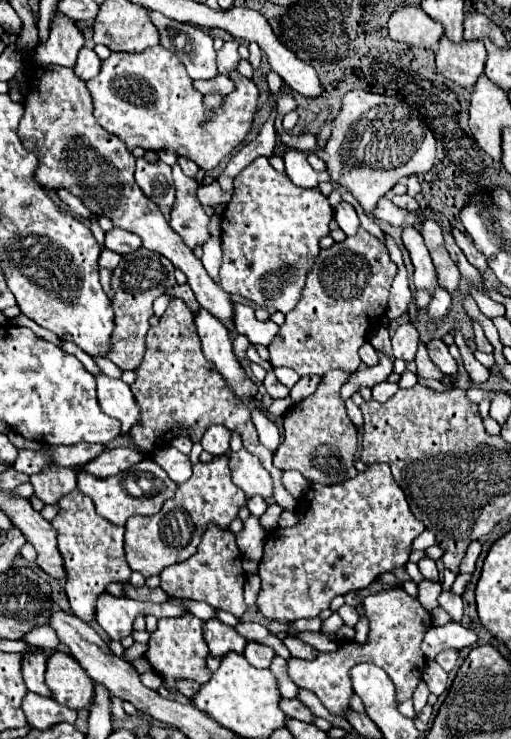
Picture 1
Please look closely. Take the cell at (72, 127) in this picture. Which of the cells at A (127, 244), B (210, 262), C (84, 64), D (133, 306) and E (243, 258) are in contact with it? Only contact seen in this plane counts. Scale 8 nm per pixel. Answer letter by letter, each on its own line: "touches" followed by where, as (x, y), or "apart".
A: touches (130, 231)
B: touches (207, 272)
C: touches (78, 75)
D: touches (160, 254)
E: touches (223, 289)

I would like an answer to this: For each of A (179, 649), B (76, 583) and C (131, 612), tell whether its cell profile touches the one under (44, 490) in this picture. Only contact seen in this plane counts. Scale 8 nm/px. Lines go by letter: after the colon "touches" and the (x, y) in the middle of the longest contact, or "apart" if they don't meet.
A: apart
B: touches (65, 494)
C: apart

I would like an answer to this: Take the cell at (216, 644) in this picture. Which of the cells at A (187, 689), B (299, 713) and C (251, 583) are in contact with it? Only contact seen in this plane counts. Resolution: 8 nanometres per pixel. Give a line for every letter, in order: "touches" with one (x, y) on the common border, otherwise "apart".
A: apart
B: apart
C: apart

